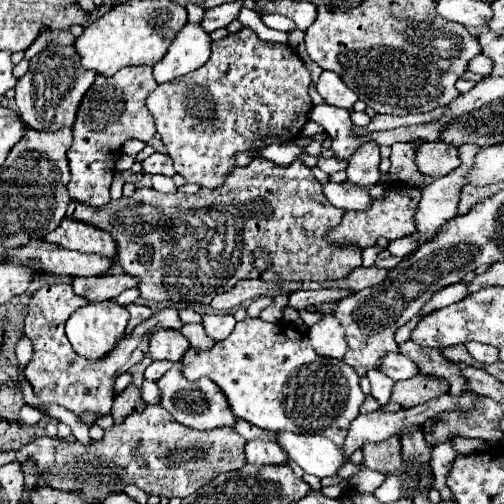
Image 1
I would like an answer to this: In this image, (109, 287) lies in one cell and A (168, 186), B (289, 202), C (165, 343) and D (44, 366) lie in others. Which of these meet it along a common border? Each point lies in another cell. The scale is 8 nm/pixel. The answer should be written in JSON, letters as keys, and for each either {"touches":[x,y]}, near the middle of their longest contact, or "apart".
{"A":"apart","B":{"touches":[134,276]},"C":"apart","D":{"touches":[77,294]}}

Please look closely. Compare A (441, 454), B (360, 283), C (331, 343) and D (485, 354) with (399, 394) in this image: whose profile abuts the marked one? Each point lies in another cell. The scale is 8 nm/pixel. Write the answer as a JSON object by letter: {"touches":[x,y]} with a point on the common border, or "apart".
{"A":"apart","B":"apart","C":"apart","D":"apart"}

